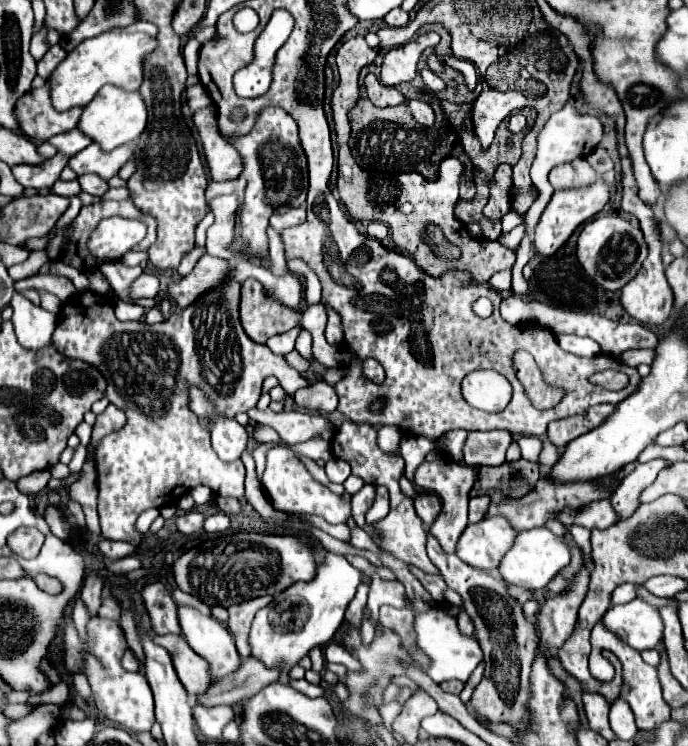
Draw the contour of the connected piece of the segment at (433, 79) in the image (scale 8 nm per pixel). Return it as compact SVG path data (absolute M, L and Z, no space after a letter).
M422 70L420 71L420 75L432 92L442 92L442 90L446 90L446 84L442 82L442 78L438 76L438 74L434 74L434 72L428 72L428 75L422 75Z

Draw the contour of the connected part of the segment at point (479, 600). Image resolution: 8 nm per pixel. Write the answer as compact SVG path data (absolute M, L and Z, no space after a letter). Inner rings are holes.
M428 536L428 556L442 572L448 588L456 590L462 596L462 608L472 618L474 638L476 642L480 642L480 648L484 652L486 666L484 676L472 696L474 710L486 716L490 722L510 722L512 726L520 728L520 724L526 722L524 702L528 702L530 696L528 676L538 646L538 632L534 622L526 620L522 606L508 594L506 582L502 582L502 578L498 578L496 574L472 568L464 564L456 554L446 554L432 536Z

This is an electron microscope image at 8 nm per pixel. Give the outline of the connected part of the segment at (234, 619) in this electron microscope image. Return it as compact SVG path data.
M262 596L262 598L252 598L248 602L236 604L232 608L228 608L230 620L228 620L228 630L236 640L236 648L240 652L242 658L250 656L250 646L248 646L248 632L250 632L250 624L254 614L264 608L266 604L272 602L272 596Z

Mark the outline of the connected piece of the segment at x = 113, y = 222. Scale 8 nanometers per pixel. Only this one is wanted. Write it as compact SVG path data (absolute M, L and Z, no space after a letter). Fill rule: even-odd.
M108 218L98 224L88 240L88 248L102 260L120 260L132 246L146 236L146 224L140 220Z

